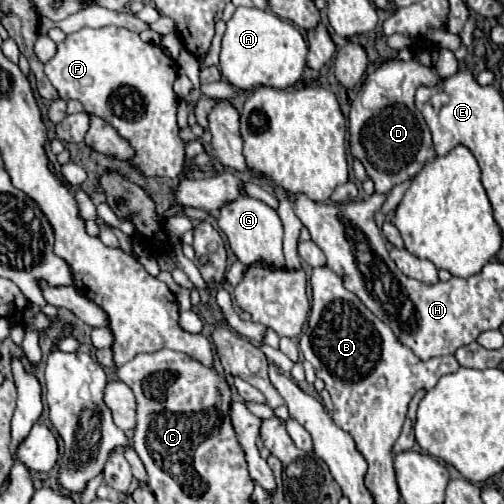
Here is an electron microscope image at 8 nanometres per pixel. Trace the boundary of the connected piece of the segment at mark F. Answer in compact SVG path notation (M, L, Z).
M104 26L98 30L82 28L74 34L68 34L66 40L58 44L56 56L50 62L46 62L46 76L58 90L60 98L80 100L88 114L106 120L120 132L122 138L126 138L134 146L136 150L134 164L138 172L142 172L144 176L176 178L184 170L186 164L184 142L178 136L178 124L176 124L178 96L172 90L172 84L178 76L176 62L168 58L160 46L142 42L140 36L128 28L118 28L118 26Z

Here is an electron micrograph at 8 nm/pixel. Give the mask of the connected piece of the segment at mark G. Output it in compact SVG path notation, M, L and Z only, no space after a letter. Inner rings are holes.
M240 196L238 200L230 202L226 208L220 210L220 218L218 218L218 226L222 228L222 232L226 234L232 252L238 256L238 260L244 266L252 266L252 264L262 264L268 268L286 268L284 264L284 254L282 254L282 222L276 210L272 210L270 206L266 206L264 202L252 198L252 196Z

